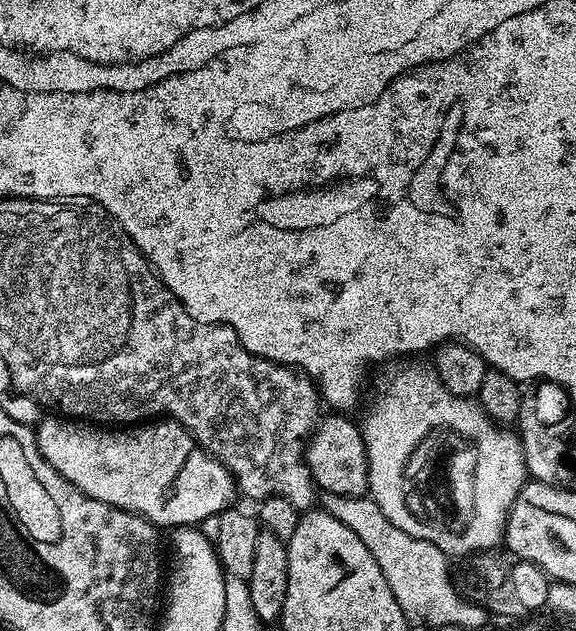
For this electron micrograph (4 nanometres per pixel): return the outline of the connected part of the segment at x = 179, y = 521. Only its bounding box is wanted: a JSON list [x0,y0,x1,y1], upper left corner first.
[34,414,236,529]

